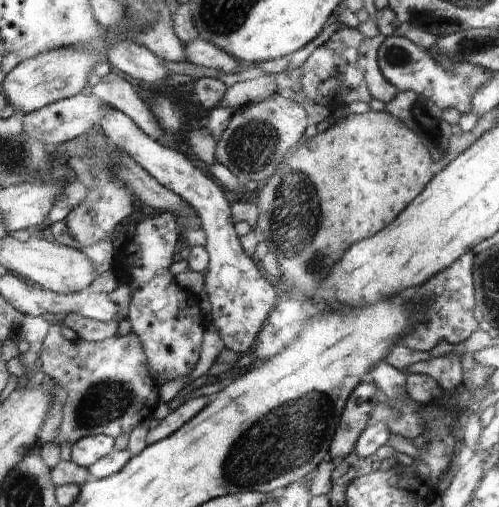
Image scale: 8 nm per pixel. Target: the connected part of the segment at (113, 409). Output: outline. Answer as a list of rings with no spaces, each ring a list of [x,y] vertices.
[[[53,323],[42,343],[40,358],[43,364],[42,371],[52,381],[59,384],[59,388],[65,393],[64,423],[60,427],[60,435],[57,440],[51,440],[51,444],[59,444],[64,441],[73,443],[89,436],[106,435],[116,439],[121,434],[130,432],[145,418],[153,416],[153,410],[159,406],[159,386],[153,380],[148,368],[148,360],[144,354],[140,338],[133,332],[125,336],[113,336],[103,341],[87,342],[82,339],[69,341],[61,334],[60,323]]]

